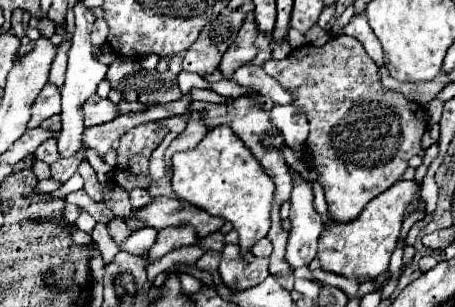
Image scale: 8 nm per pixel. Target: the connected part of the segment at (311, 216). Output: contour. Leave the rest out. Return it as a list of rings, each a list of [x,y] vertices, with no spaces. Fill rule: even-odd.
[[[302,179],[292,187],[290,195],[290,239],[286,247],[286,261],[296,269],[308,265],[318,251],[318,237],[322,233],[322,219],[314,209],[312,183]]]

